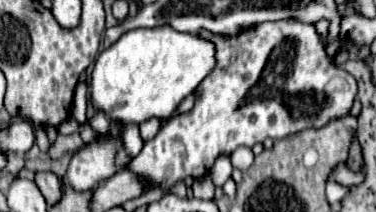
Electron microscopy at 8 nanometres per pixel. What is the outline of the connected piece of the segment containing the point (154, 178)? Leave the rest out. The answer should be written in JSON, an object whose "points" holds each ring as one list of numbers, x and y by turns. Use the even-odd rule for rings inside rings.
{"points":[[267,21,261,25,253,25,253,29,243,29,233,37,217,37,207,29,201,29,197,35,217,45,217,65,213,67,213,73,209,73,209,77,205,77,205,81,201,81,201,85,195,89,197,99,193,109,171,119,163,129,159,129,153,139,145,141,141,153,127,163,127,169,137,173,137,177,147,179,151,187,171,189,177,181,183,181,189,175,195,179,203,177,209,173,213,161,221,153,231,155,237,147,253,147,255,143,261,143,267,137,283,139,291,133,299,133,309,127,321,129,329,121,349,115,353,107,353,99,357,95,357,81,341,67,331,65,331,59,325,55,323,41,315,25,291,21,291,51,265,51,281,45,281,41,289,35,289,21],[297,93,299,105,289,105,287,101,293,101]]}

